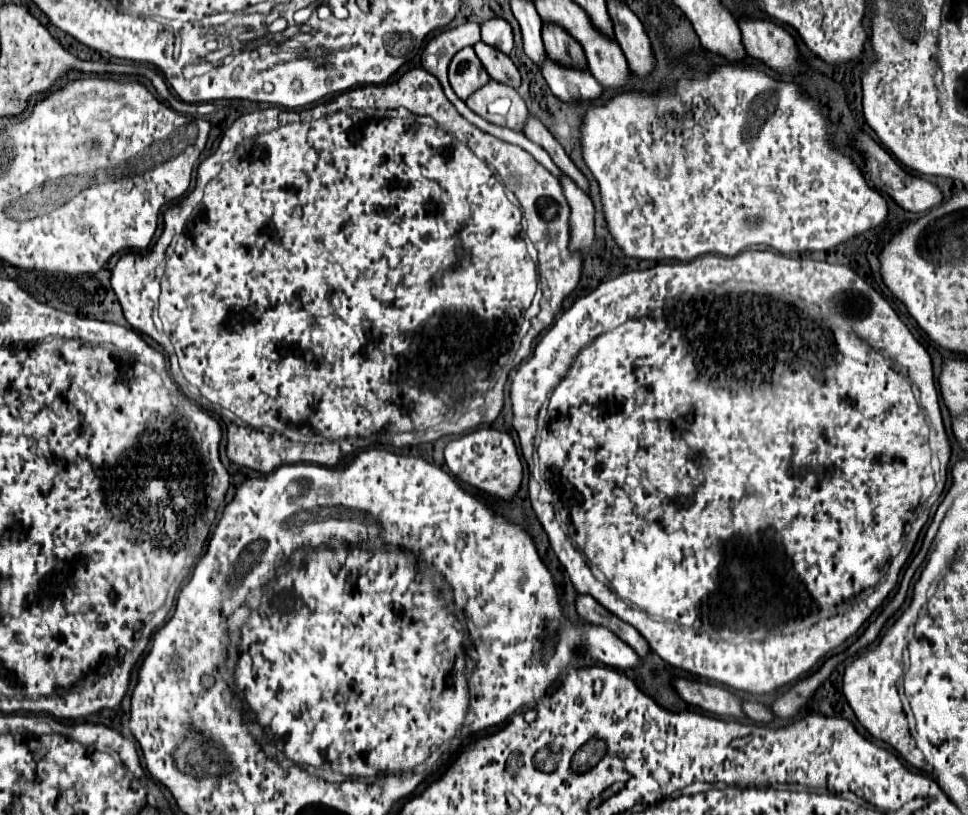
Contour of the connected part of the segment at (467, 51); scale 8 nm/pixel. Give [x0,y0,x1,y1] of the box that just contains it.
[449,47,491,101]

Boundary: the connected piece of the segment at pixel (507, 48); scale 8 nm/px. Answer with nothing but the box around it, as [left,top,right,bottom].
[481,19,513,55]

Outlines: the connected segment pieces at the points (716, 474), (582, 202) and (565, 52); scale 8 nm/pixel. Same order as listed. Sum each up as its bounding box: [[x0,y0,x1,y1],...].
[[510,250,951,695],[561,175,593,251],[543,25,587,69]]

